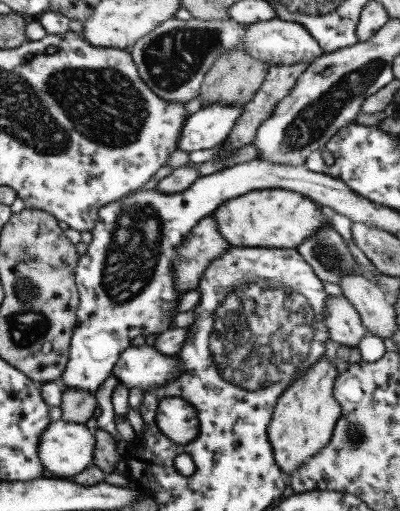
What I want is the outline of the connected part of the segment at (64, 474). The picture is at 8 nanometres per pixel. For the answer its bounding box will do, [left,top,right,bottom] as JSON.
[37,419,95,479]

